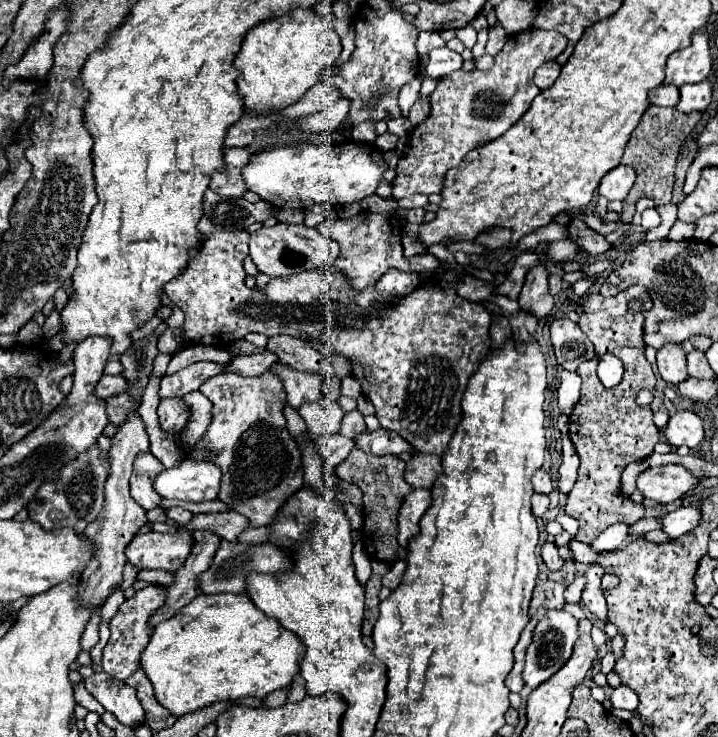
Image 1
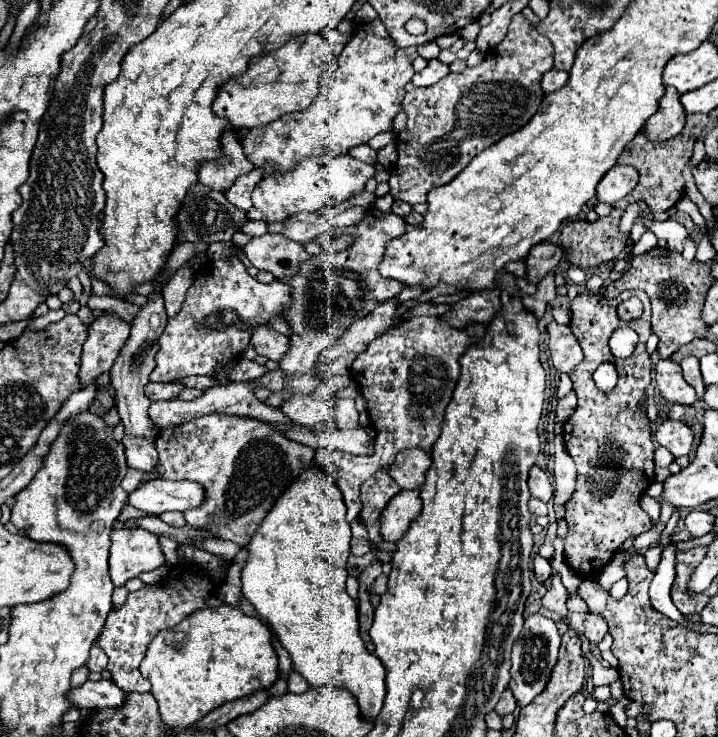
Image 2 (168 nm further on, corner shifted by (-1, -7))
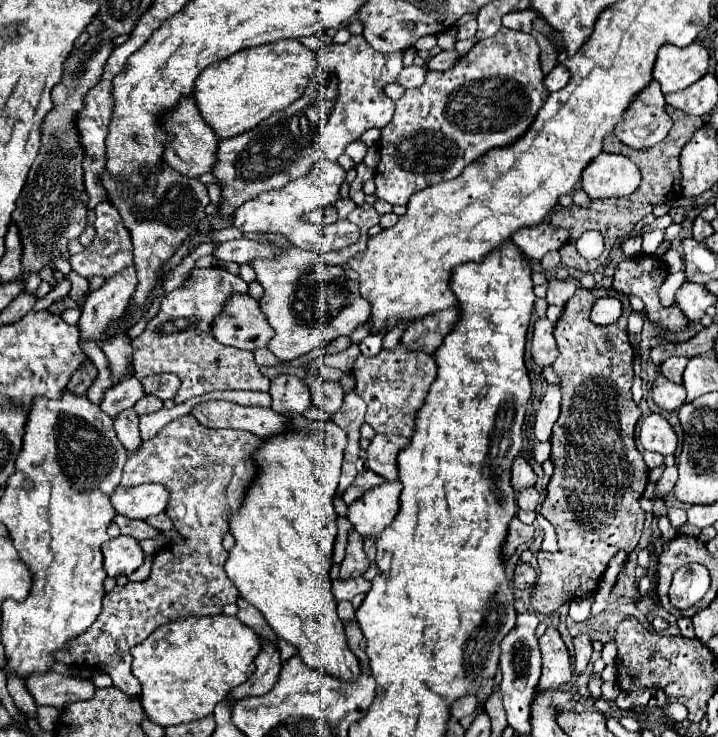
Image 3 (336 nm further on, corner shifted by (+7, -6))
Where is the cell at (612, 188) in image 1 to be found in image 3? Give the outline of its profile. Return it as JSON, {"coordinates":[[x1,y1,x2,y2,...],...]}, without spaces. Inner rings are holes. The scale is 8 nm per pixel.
{"coordinates":[[602,152,584,168,580,182,590,198,622,198,638,190,640,170,630,158]]}

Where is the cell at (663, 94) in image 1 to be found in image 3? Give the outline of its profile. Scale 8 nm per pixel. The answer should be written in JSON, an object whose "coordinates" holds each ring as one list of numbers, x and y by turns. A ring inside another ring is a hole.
{"coordinates":[[652,80,636,94,632,106,628,106,628,114,624,114,624,122,616,126,614,136,636,150,662,142,672,128,672,118,666,114,664,106,666,102,660,84]]}

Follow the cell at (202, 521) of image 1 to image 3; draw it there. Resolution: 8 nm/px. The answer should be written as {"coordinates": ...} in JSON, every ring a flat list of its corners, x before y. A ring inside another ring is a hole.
{"coordinates":[[116,516,114,522,118,524,118,528,122,530,122,534,126,536,132,536,132,538,138,538,138,540,144,540,144,538,154,538,158,534,156,528,148,526,144,520,128,520,124,516]]}

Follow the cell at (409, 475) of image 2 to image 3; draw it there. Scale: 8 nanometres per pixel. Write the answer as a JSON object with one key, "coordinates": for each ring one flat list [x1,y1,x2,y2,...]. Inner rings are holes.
{"coordinates":[[374,434,370,440,370,446,366,450,366,464,376,474,380,474,384,480,392,482,398,480,398,466,396,456,400,448,408,446,406,438,400,438,396,434]]}

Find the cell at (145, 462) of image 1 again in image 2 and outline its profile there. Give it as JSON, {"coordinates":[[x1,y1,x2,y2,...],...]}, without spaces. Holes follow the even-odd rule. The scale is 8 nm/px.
{"coordinates":[[124,435,122,439,126,447,126,463,132,469,138,469,142,473,154,473,158,467,158,451,154,447,154,439,136,439,130,435]]}

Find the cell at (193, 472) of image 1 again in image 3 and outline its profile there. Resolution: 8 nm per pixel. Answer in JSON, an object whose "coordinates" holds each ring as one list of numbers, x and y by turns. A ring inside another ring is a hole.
{"coordinates":[[140,484,134,488,116,486,110,494,114,510,132,520,146,520,164,512,168,504,168,490,162,484]]}

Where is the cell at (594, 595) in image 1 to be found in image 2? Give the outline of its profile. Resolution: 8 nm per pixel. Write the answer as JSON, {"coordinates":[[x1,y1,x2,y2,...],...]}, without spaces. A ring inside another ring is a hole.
{"coordinates":[[588,613,588,615,586,615,586,621,584,621,584,627,586,627,586,631,584,631,586,639,592,641,592,643,600,643,602,637,606,635,604,627,608,627,608,625,604,623,604,617,602,617,602,615]]}

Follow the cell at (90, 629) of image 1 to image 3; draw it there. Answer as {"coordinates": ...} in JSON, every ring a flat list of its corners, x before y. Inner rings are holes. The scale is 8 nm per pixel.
{"coordinates":[[118,536,102,544,104,554,104,572,112,578,120,574,132,574,144,560,144,552,136,538]]}

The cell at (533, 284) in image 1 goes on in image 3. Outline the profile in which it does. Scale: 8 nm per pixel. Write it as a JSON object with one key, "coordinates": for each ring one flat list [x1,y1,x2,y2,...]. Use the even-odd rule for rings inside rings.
{"coordinates":[[540,222,540,226,528,230,516,230,512,240,528,258,542,258,546,252,562,248,570,240,570,234,550,222]]}

